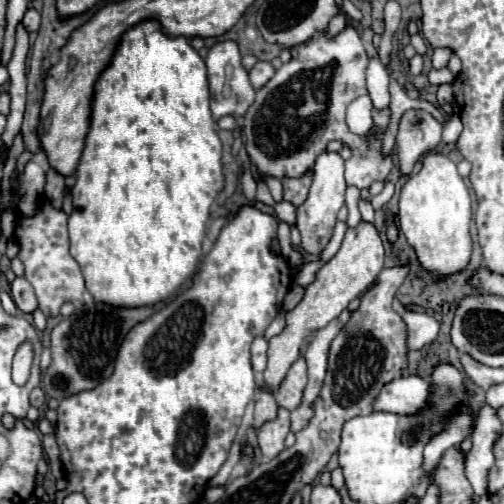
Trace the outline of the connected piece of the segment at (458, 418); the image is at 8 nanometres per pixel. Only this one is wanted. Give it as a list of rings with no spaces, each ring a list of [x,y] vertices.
[[[462,407],[462,411],[448,421],[448,429],[426,445],[424,449],[424,469],[430,471],[442,457],[442,453],[454,445],[460,445],[468,435],[472,433],[472,415],[468,407]]]

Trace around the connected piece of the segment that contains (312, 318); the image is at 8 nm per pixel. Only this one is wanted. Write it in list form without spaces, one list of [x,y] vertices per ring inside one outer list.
[[[360,221],[356,227],[346,231],[346,237],[344,237],[338,253],[318,269],[314,283],[310,283],[306,287],[304,299],[292,311],[286,313],[284,331],[270,339],[268,367],[262,373],[264,383],[268,387],[278,387],[282,383],[290,365],[298,359],[300,349],[308,345],[308,339],[318,329],[322,329],[332,319],[336,319],[352,299],[360,297],[368,287],[372,287],[372,283],[376,281],[378,273],[384,267],[384,257],[386,257],[384,255],[384,243],[382,243],[382,237],[380,237],[378,229],[374,227],[374,223]]]

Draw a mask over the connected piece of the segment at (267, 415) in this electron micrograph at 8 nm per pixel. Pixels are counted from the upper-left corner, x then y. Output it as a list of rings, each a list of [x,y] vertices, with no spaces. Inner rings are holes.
[[[262,389],[260,391],[260,401],[256,403],[256,409],[254,409],[254,427],[260,427],[264,421],[274,419],[276,411],[278,411],[278,405],[276,405],[274,395],[270,391]]]

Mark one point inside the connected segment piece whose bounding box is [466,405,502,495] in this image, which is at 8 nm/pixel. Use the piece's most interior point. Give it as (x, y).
(479, 459)

